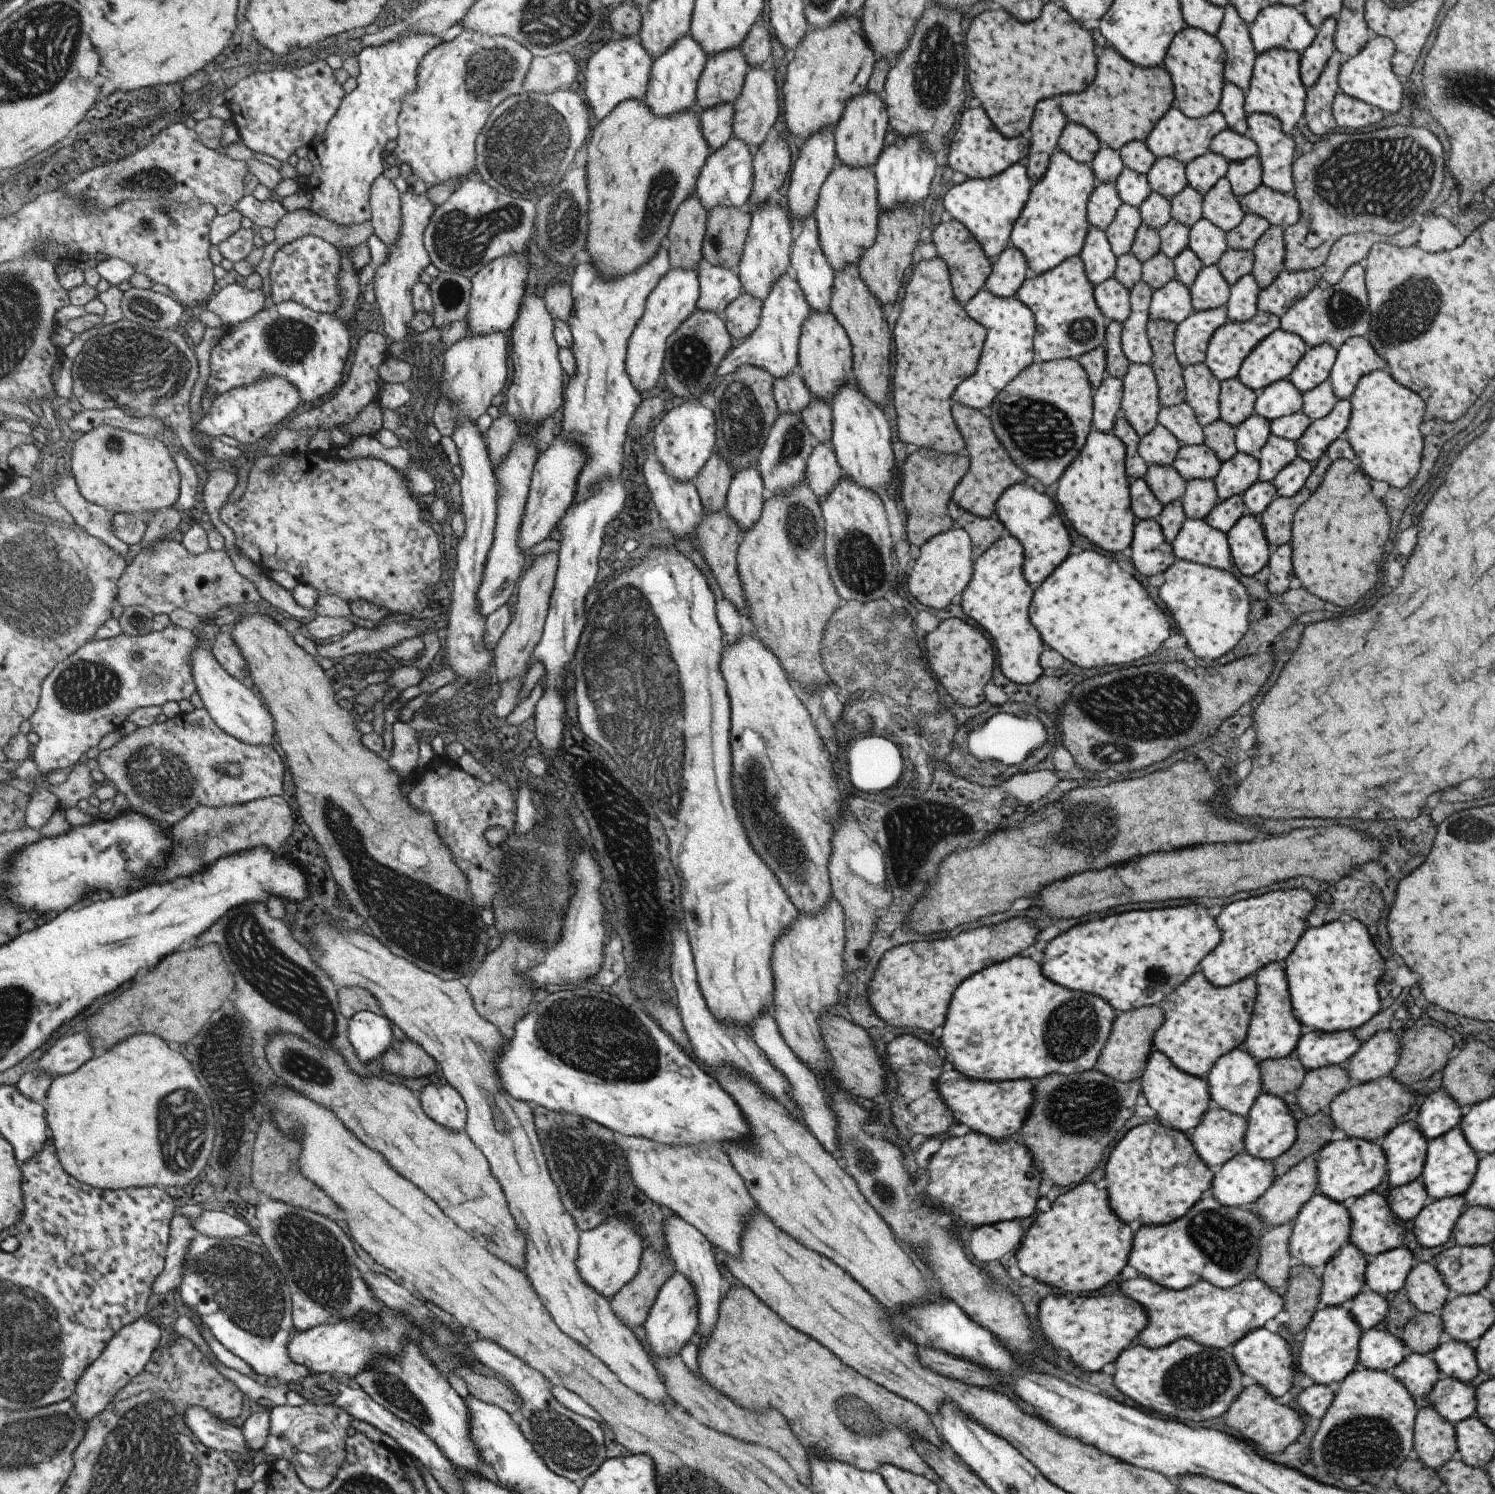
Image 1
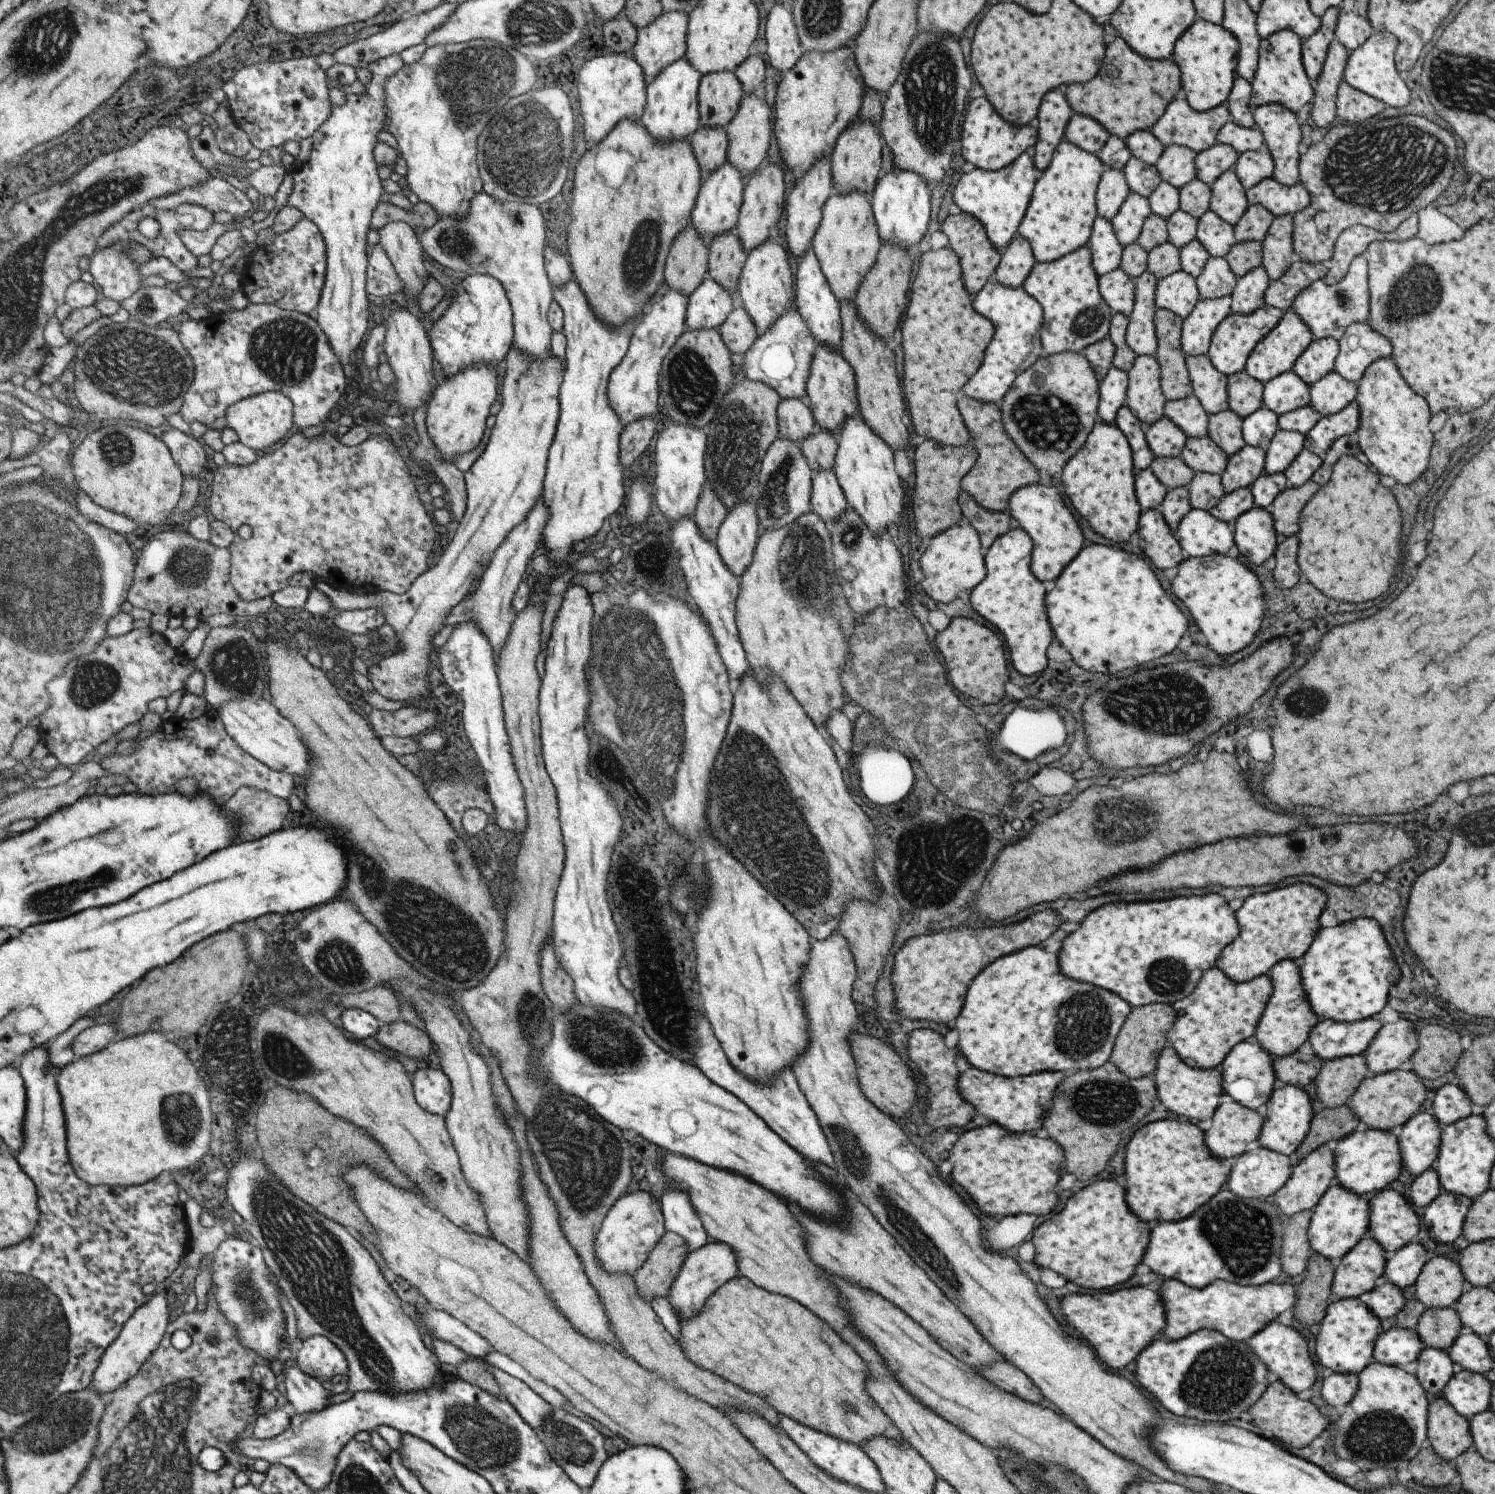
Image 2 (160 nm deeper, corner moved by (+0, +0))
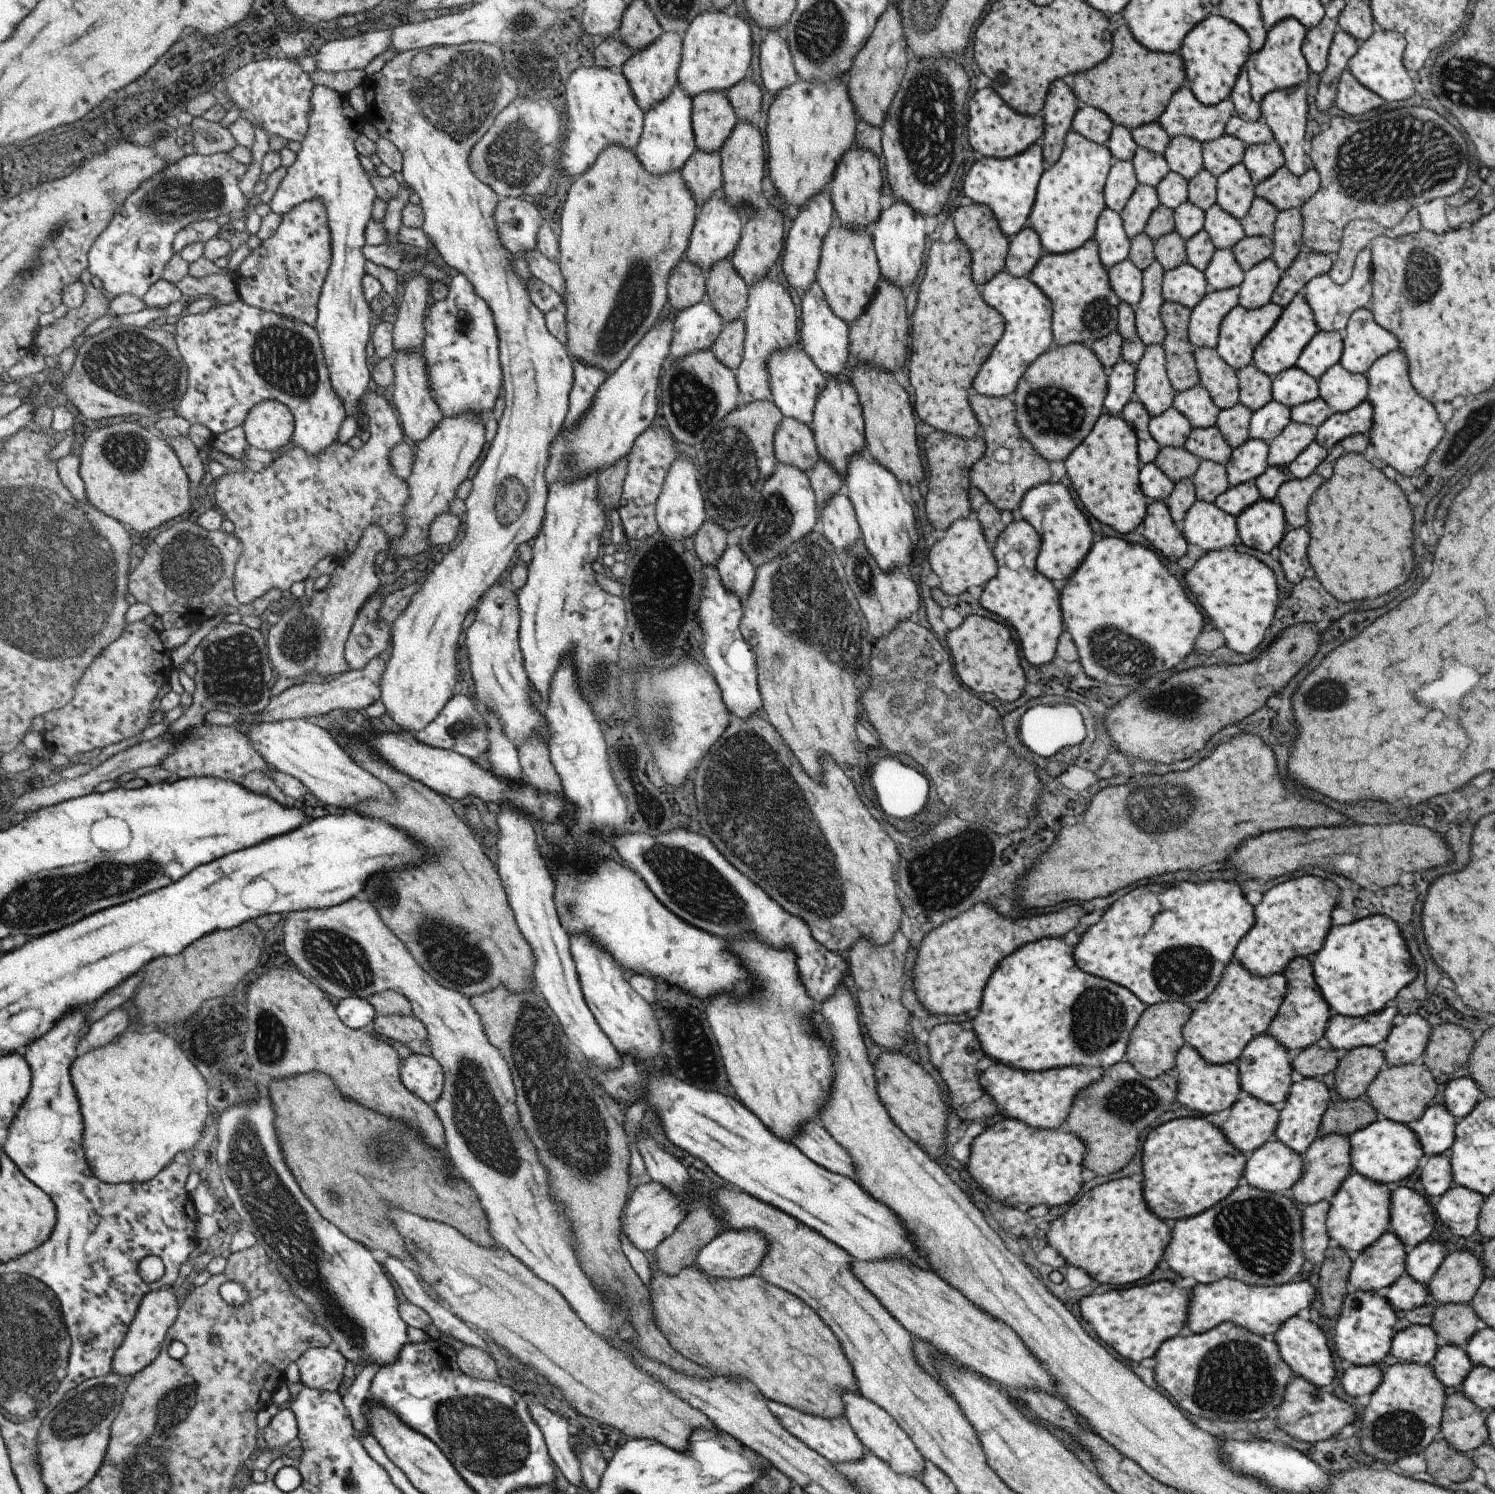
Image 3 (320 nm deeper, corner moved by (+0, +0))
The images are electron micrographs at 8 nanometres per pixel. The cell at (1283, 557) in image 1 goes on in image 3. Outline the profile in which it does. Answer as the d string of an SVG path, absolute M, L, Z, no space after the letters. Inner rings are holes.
M1297 527L1285 533L1279 544L1279 562L1284 570L1285 578L1291 583L1298 583L1303 577L1305 568L1309 566L1306 555L1309 534L1305 528Z

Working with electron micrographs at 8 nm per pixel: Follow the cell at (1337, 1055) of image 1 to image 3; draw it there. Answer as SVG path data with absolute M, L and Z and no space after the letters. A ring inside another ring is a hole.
M1393 1003L1364 1017L1335 1013L1329 1017L1323 1037L1329 1041L1329 1047L1341 1053L1357 1047L1373 1047L1384 1041L1391 1032L1395 1014L1398 1013Z

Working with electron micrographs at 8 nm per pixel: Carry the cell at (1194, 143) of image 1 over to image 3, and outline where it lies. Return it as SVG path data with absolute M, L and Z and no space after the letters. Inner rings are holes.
M1179 87L1169 99L1165 110L1156 120L1166 131L1170 138L1177 135L1188 136L1200 143L1215 140L1223 135L1227 120L1234 115L1234 106L1227 97L1214 105L1201 104L1190 91L1190 88Z

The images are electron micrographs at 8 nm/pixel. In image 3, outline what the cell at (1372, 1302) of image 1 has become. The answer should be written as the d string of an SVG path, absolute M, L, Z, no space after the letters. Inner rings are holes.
M1407 1273L1401 1275L1393 1284L1376 1291L1379 1296L1386 1298L1397 1313L1419 1308L1428 1295L1426 1285L1417 1282Z

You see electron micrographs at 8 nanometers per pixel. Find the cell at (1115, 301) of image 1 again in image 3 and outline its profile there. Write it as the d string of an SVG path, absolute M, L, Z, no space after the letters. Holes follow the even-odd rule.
M1123 259L1106 271L1111 288L1120 302L1134 308L1142 295L1142 271L1129 259Z

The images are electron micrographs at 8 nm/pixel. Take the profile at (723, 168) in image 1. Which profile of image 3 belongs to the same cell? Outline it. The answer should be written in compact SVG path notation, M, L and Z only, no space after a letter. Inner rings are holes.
M720 192L713 194L709 200L699 206L698 216L695 219L695 224L693 224L685 258L692 265L700 268L701 272L706 273L715 263L730 258L738 243L742 227L740 218L737 218L732 208L722 198L722 194Z

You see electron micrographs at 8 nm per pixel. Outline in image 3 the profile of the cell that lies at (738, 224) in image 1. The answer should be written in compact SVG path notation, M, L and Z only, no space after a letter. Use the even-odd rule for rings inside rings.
M723 259L715 263L705 275L705 298L710 301L716 315L723 320L723 324L739 319L741 312L744 311L748 294L746 284L737 276L730 259Z

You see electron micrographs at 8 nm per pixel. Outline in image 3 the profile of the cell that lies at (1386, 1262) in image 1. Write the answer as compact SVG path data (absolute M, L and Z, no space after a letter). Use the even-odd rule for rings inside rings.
M1429 1237L1406 1250L1404 1272L1425 1285L1432 1278L1445 1255L1445 1245Z

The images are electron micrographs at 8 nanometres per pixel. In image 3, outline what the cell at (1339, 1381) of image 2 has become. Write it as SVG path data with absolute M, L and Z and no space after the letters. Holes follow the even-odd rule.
M1380 1364L1352 1365L1347 1368L1339 1380L1349 1396L1369 1396L1380 1383L1382 1368Z

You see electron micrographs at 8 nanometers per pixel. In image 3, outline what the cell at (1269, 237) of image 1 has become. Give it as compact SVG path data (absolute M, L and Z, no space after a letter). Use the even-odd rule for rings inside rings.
M1298 208L1278 211L1274 222L1270 259L1283 272L1299 254L1302 244L1302 216Z

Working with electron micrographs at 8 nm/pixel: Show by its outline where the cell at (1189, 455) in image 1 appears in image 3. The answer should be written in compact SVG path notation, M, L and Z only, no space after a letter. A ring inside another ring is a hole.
M1215 425L1209 428L1192 428L1183 447L1200 460L1212 460L1219 464L1225 464L1232 451Z

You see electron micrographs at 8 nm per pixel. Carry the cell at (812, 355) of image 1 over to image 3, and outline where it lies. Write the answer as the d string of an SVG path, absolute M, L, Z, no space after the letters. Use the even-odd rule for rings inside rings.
M834 378L826 381L812 412L811 431L819 458L843 480L850 458L860 451L865 452L866 444L862 408L849 382L835 381Z

